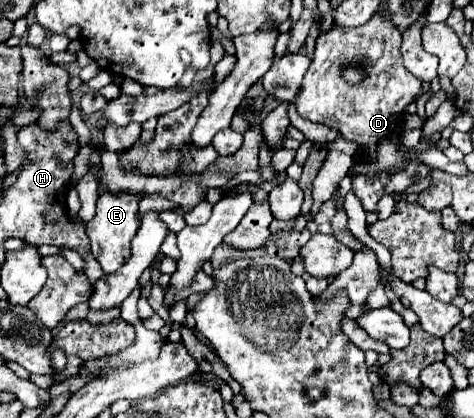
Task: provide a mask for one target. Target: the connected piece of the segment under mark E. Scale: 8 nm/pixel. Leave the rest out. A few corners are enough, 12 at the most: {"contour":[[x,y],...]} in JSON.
{"contour":[[104,193],[86,223],[106,273],[130,257],[138,193]]}

